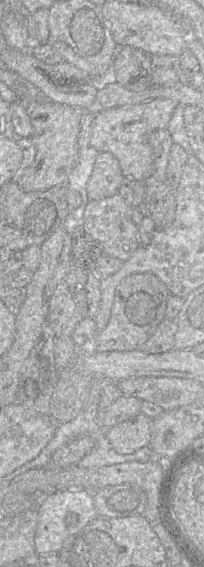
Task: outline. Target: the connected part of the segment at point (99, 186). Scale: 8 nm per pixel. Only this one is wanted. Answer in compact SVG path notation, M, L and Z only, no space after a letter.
M99 152L87 184L89 200L101 200L118 193L124 179L120 164L109 152Z

